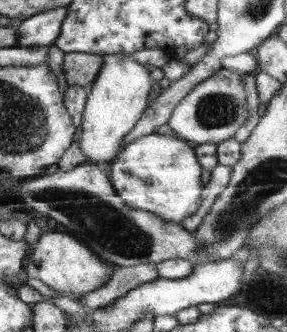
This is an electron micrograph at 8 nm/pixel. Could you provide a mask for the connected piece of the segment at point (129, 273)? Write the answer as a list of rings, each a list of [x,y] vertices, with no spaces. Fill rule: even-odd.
[[[154,263],[126,267],[116,265],[111,280],[108,280],[101,288],[85,293],[78,302],[93,311],[104,308],[113,303],[116,298],[125,296],[129,290],[157,278],[159,276]]]

